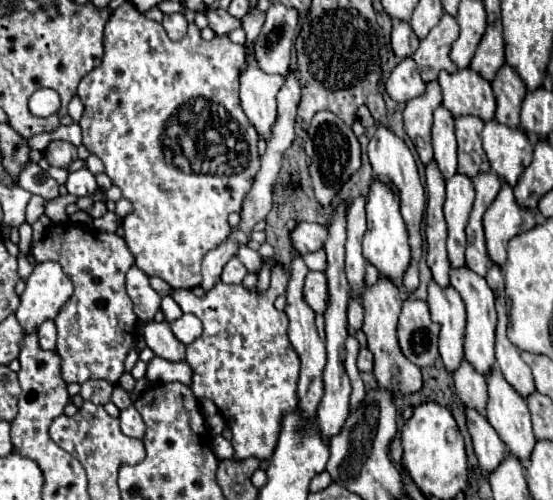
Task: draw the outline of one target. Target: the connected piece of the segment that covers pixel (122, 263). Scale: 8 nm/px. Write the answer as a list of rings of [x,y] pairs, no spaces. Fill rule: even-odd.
[[[68,221],[68,223],[58,223],[58,225],[52,225],[52,231],[48,231],[48,235],[50,235],[50,237],[46,237],[46,239],[42,239],[42,241],[36,241],[36,243],[32,243],[32,253],[34,253],[34,257],[36,257],[36,261],[38,261],[38,263],[44,263],[44,261],[56,261],[56,263],[60,263],[60,265],[62,265],[62,269],[64,269],[64,273],[66,273],[66,275],[68,275],[68,277],[70,277],[70,281],[72,281],[72,283],[74,283],[74,295],[72,295],[72,297],[70,297],[70,301],[68,301],[68,303],[66,303],[66,305],[64,305],[64,309],[62,309],[62,313],[58,313],[58,317],[56,317],[56,321],[54,321],[54,323],[56,323],[56,327],[58,327],[58,345],[56,345],[56,353],[58,353],[58,355],[60,355],[60,371],[62,371],[62,379],[64,379],[64,381],[66,381],[66,383],[84,383],[84,381],[88,381],[88,379],[104,379],[104,381],[108,381],[108,383],[112,383],[112,385],[116,385],[116,383],[118,383],[118,379],[120,379],[120,375],[122,375],[122,373],[124,373],[124,361],[126,361],[126,355],[128,355],[128,353],[130,353],[130,351],[132,351],[132,347],[134,347],[134,333],[136,333],[136,323],[138,323],[138,319],[136,319],[136,315],[134,315],[134,311],[132,311],[132,301],[130,301],[130,297],[128,297],[128,293],[126,293],[126,271],[128,271],[128,269],[130,269],[130,267],[132,267],[132,265],[134,265],[134,255],[132,255],[132,253],[130,253],[130,249],[128,249],[128,247],[126,247],[126,241],[124,241],[124,239],[122,239],[122,237],[120,237],[120,235],[118,235],[118,233],[104,233],[104,231],[96,231],[96,229],[86,229],[86,227],[76,227],[76,225],[74,225],[74,223],[70,223],[70,221]],[[50,233],[60,233],[60,235],[62,235],[62,243],[60,243],[60,245],[58,245],[58,243],[56,243],[56,241],[54,241],[54,237],[52,237],[52,235],[50,235]]]

